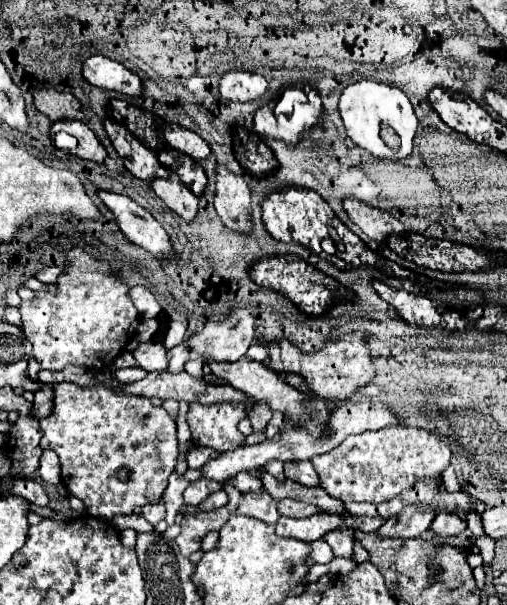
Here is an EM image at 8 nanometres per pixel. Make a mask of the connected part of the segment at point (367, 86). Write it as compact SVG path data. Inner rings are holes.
M359 80L353 82L349 86L345 86L341 98L339 98L339 112L341 118L345 122L347 134L349 138L361 146L363 150L371 152L377 158L405 158L411 154L411 146L413 146L413 136L417 132L417 116L413 112L413 106L409 102L409 98L395 86L387 86L383 82L375 82L375 80ZM381 124L389 124L401 138L401 144L397 150L391 152L391 148L385 146L385 142L379 136L379 128Z

